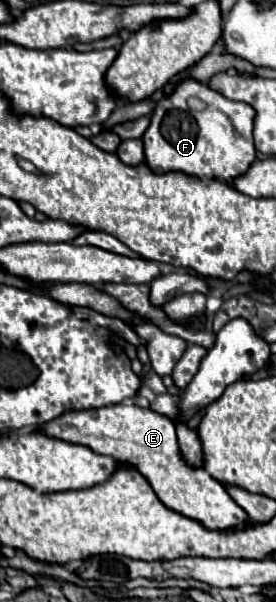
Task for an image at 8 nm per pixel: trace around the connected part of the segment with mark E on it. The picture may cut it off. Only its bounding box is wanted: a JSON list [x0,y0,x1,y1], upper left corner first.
[45,402,249,530]

